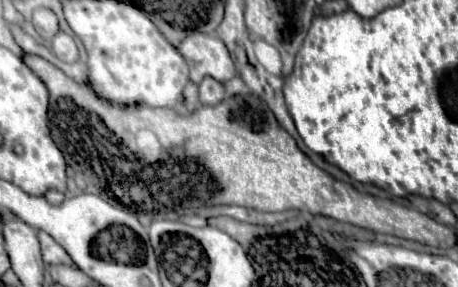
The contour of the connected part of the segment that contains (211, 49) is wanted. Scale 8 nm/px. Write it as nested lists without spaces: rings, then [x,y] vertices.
[[[189,33],[179,45],[179,53],[185,57],[189,65],[189,77],[195,83],[199,83],[205,75],[211,75],[223,83],[235,77],[231,53],[227,53],[227,47],[215,35]]]

